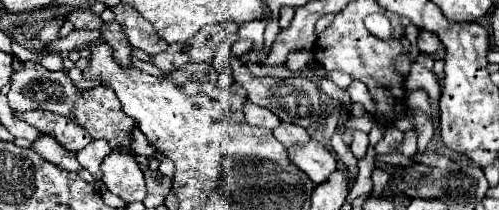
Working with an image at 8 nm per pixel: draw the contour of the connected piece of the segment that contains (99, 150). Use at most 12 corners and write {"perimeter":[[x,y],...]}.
{"perimeter":[[90,141],[76,159],[94,179],[102,177],[100,163],[110,153],[108,141]]}

